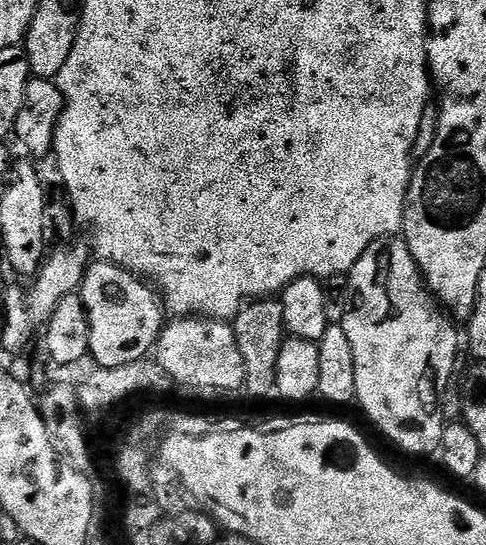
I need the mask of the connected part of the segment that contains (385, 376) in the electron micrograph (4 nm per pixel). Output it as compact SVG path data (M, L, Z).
M387 236L371 242L368 249L362 254L362 257L358 259L357 265L353 265L353 269L349 273L350 279L350 307L341 325L349 337L349 345L353 345L353 369L357 373L357 393L355 397L358 406L363 406L364 413L379 426L380 433L385 438L392 439L401 450L408 451L411 455L427 455L430 451L433 451L433 453L438 452L445 426L445 418L443 419L443 394L446 393L447 386L451 383L451 374L455 371L455 358L459 355L459 343L461 347L460 332L459 335L455 332L454 325L456 326L456 324L452 322L448 312L440 306L435 296L431 294L425 282L425 276L416 265L406 238L402 236Z

